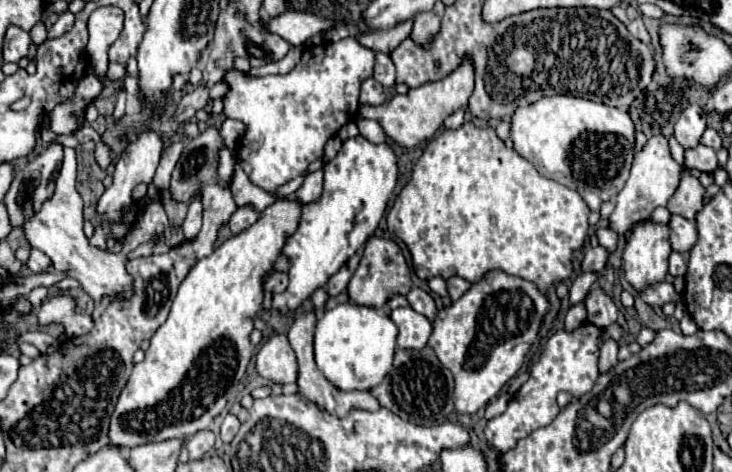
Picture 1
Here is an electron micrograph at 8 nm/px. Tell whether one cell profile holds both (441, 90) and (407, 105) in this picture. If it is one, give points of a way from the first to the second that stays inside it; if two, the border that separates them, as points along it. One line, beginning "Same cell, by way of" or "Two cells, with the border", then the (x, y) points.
Same cell, by way of (423, 95)

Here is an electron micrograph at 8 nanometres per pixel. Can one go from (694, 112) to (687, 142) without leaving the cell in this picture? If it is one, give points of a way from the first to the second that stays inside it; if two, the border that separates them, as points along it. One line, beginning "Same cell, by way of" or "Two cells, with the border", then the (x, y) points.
Same cell, by way of (696, 128)

